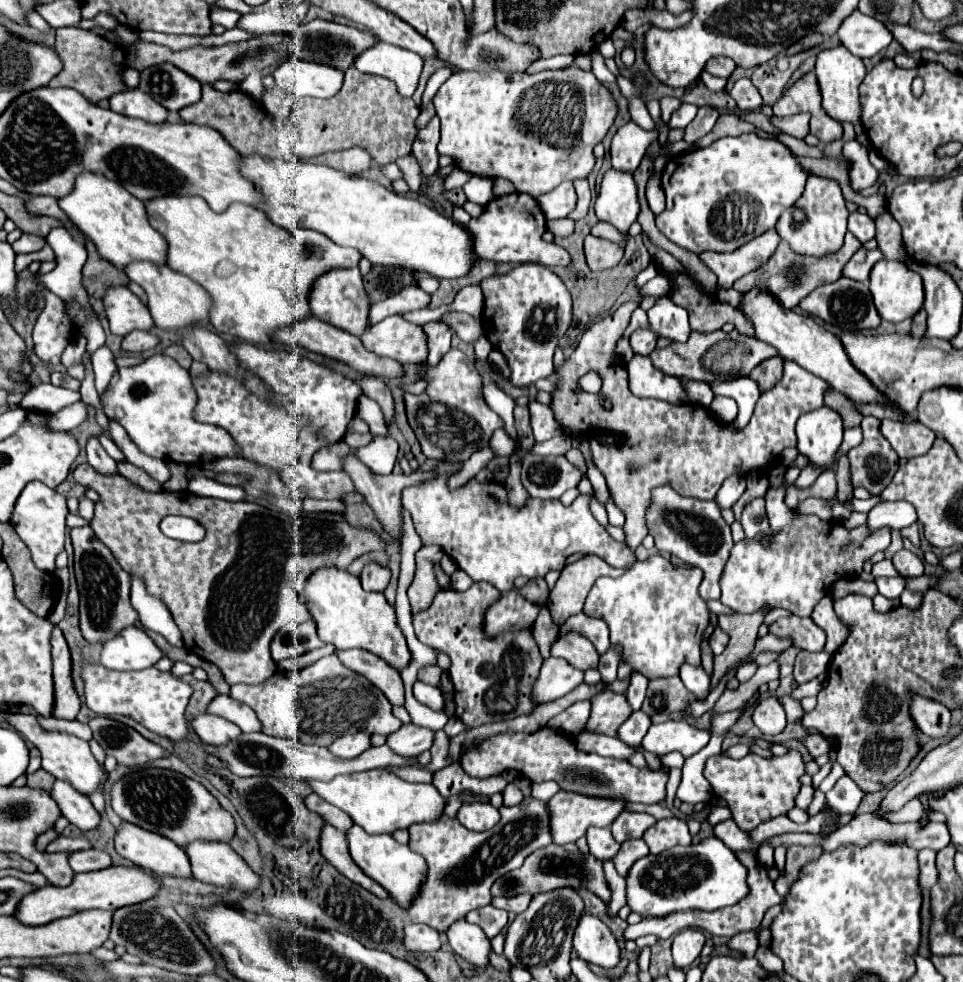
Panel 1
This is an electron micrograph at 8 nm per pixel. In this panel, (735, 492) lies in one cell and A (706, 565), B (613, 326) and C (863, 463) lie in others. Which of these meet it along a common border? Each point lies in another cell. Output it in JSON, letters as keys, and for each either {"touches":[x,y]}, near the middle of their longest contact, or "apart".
{"A":{"touches":[717,504]},"B":{"touches":[724,480]},"C":"apart"}

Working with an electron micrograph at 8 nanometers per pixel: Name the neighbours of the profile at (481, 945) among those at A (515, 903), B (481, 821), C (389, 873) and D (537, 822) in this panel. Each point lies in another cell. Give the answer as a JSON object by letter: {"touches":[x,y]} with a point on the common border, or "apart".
{"A":"apart","B":"apart","C":"apart","D":{"touches":[452,924]}}

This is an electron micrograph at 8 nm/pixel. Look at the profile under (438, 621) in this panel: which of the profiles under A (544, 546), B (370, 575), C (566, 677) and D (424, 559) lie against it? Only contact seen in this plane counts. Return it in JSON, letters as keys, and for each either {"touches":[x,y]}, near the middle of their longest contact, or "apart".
{"A":{"touches":[489,583]},"B":"apart","C":{"touches":[535,683]},"D":{"touches":[429,605]}}

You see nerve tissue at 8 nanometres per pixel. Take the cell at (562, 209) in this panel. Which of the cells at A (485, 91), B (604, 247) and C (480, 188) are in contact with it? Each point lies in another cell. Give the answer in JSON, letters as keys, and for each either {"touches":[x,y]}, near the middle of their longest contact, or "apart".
{"A":{"touches":[554,188]},"B":"apart","C":"apart"}

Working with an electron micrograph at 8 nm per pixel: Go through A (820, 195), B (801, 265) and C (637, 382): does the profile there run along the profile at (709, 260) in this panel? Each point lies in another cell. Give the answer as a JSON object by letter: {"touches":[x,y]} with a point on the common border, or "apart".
{"A":{"touches":[777,234]},"B":{"touches":[759,267]},"C":"apart"}

